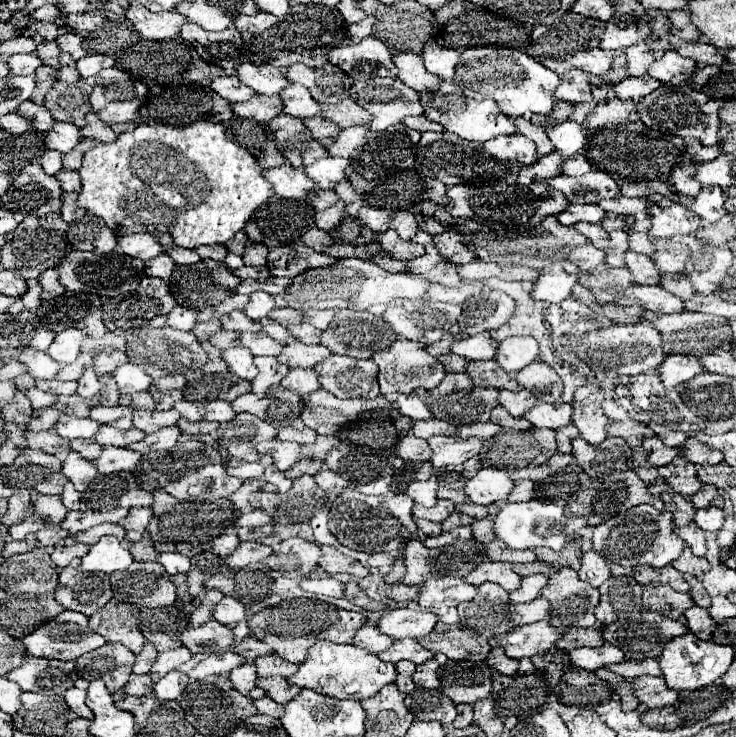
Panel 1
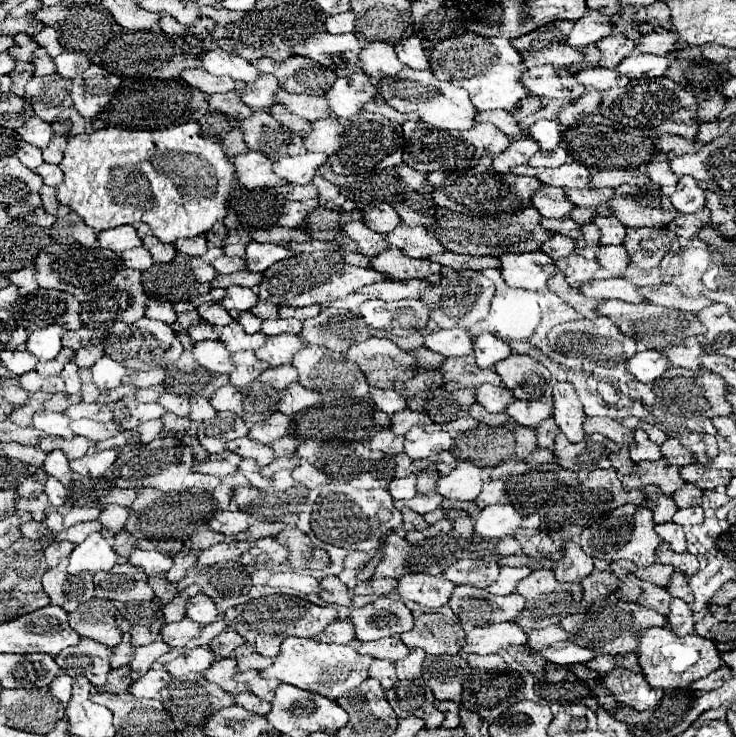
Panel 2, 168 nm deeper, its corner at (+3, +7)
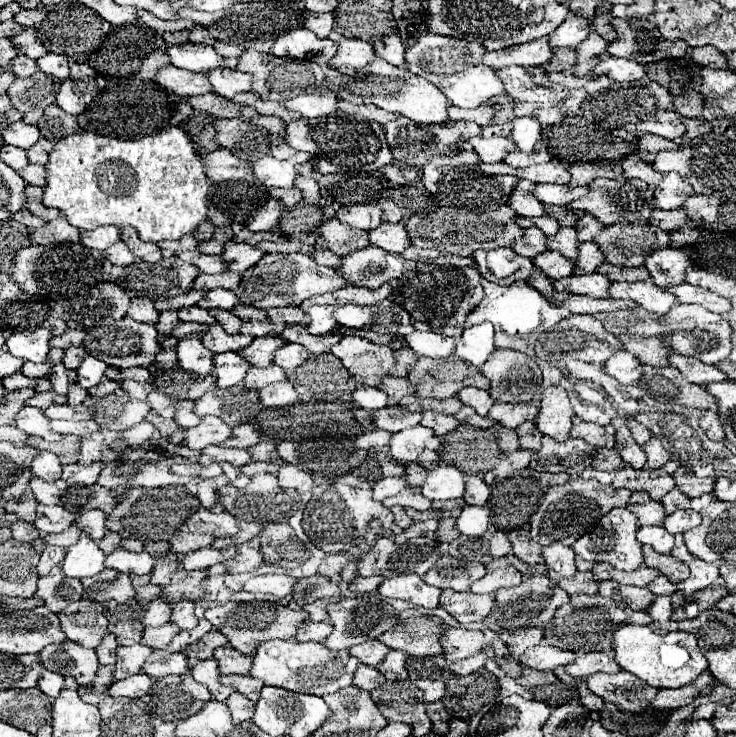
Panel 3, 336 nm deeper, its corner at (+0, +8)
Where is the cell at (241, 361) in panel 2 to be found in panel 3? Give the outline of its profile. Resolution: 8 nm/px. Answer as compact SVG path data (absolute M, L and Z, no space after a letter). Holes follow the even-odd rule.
M224 352L224 354L216 356L214 376L216 376L220 388L230 388L230 386L240 384L250 368L252 368L250 362L246 362L240 354Z

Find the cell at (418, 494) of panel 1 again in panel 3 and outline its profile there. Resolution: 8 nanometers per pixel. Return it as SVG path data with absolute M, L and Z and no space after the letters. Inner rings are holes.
M382 478L378 480L372 490L374 490L374 500L384 500L390 496L400 494L404 488L408 488L406 478Z

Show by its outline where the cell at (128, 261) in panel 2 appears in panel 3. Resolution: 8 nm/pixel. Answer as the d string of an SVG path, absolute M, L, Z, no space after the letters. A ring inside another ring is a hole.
M118 242L114 244L114 248L108 248L106 252L102 252L110 262L114 262L116 266L130 266L136 262L136 256L134 252L124 244L124 242Z

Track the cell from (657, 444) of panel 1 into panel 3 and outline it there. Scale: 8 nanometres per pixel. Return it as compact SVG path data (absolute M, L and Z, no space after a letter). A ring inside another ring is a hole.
M622 426L616 430L616 446L618 454L622 456L624 462L628 462L632 468L644 468L646 464L646 452L642 446L636 444L636 440L632 438L632 432L628 430L628 426Z

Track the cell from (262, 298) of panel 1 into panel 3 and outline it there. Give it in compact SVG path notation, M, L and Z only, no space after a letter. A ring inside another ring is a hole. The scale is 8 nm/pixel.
M214 288L210 292L206 292L204 300L200 300L202 308L222 308L222 310L232 310L234 306L238 306L240 300L234 292L224 290L224 288Z

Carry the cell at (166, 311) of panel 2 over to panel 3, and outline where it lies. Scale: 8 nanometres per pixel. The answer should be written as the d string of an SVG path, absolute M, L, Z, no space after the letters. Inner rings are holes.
M132 298L132 306L128 312L130 318L138 322L152 322L156 324L160 318L160 312L154 308L154 302L148 298Z

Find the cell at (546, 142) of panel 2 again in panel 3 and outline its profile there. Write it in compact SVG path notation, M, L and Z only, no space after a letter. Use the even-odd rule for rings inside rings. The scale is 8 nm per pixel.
M516 118L512 122L512 140L522 152L534 152L534 146L542 142L542 126L536 118Z

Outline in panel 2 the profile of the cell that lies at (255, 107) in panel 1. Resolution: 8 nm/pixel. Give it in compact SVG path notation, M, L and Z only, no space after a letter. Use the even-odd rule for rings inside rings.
M235 91L221 93L221 95L207 95L207 105L211 111L219 111L233 119L245 119L251 115L251 109L239 99Z

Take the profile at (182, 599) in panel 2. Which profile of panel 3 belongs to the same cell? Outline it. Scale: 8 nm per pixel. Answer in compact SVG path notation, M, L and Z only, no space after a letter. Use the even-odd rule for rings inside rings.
M154 600L148 608L146 608L146 614L144 614L144 626L162 626L166 624L170 618L172 618L172 602L168 600Z

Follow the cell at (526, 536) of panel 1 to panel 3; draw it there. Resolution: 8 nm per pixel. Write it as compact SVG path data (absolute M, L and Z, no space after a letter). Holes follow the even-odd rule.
M466 506L462 514L456 518L456 526L460 534L476 538L490 528L490 520L492 520L492 510L488 506Z

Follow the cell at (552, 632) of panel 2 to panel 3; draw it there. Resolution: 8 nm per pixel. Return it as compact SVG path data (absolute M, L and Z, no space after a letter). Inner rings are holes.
M530 628L530 630L524 630L516 636L512 636L512 640L508 642L508 648L514 656L520 656L520 652L524 652L526 648L532 648L536 644L542 642L542 628Z

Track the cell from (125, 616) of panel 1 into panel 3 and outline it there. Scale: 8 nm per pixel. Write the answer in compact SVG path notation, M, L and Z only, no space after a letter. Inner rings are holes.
M78 600L58 614L66 638L86 648L96 648L108 632L104 606L94 600Z

